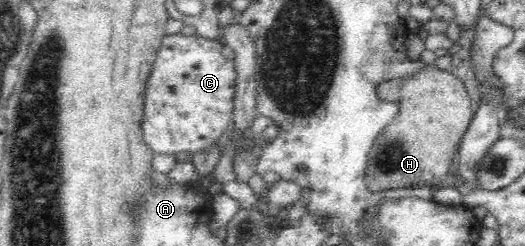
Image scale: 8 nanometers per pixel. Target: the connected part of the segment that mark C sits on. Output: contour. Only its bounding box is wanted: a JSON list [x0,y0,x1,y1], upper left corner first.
[141,34,237,155]

